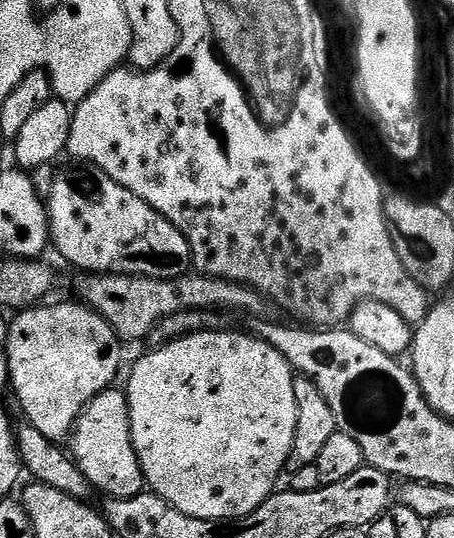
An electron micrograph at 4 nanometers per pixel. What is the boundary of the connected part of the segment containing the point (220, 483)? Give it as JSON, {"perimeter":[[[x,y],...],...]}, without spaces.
{"perimeter":[[[200,331],[194,335],[185,335],[181,339],[172,339],[162,347],[153,347],[129,371],[129,380],[123,384],[125,400],[129,406],[129,424],[131,425],[131,441],[133,449],[139,457],[141,472],[145,475],[145,482],[152,494],[167,501],[179,513],[187,513],[187,517],[200,519],[238,519],[250,515],[263,501],[267,501],[274,494],[278,486],[277,478],[281,475],[285,463],[290,462],[295,441],[295,425],[297,424],[297,410],[295,409],[295,372],[288,361],[279,354],[269,343],[265,343],[256,335],[232,331]]]}

